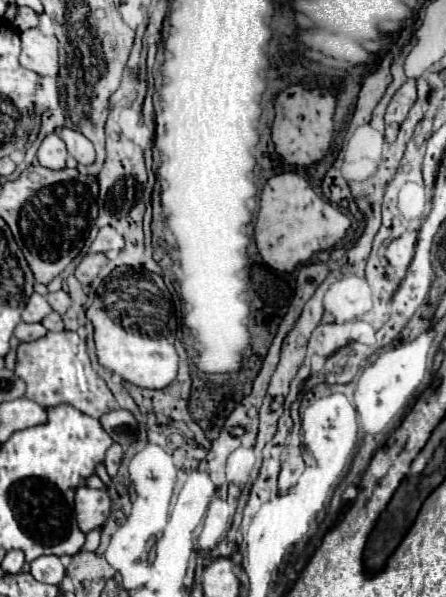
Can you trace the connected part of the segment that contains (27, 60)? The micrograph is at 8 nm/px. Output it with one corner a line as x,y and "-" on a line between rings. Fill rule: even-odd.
39,27
27,29
19,33
21,37
21,57
19,63
25,69
35,71
37,75
51,75
55,77
59,73
59,61
57,61
57,37
55,35
43,35

